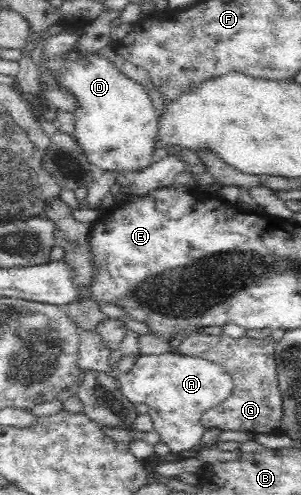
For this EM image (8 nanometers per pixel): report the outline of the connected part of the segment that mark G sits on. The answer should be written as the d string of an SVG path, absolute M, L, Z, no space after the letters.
M190 334L190 336L182 337L182 343L177 348L177 352L182 355L192 355L205 358L210 362L222 365L230 377L232 377L232 393L217 406L205 411L202 415L201 422L205 430L218 428L220 431L233 430L234 432L251 432L255 434L281 434L279 432L280 425L283 424L284 416L284 400L280 393L279 382L277 381L277 362L275 357L274 340L271 336L264 340L256 340L256 338L247 338L246 336L238 338L230 338L228 336L208 336L208 334Z

